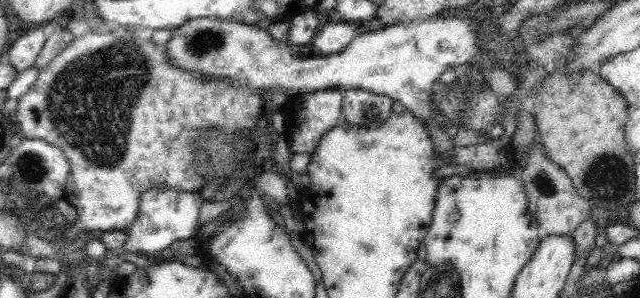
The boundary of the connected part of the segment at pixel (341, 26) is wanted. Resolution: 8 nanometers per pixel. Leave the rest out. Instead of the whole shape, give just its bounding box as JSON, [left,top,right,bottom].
[314,19,356,57]

